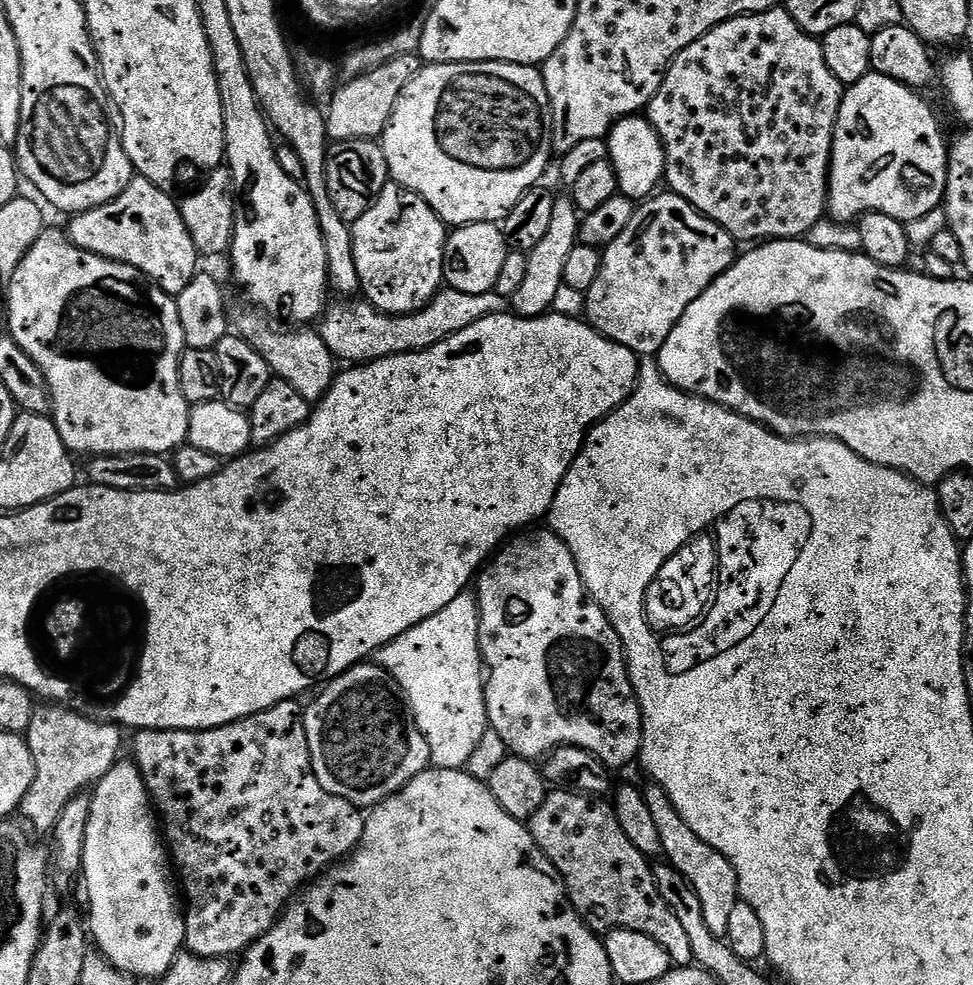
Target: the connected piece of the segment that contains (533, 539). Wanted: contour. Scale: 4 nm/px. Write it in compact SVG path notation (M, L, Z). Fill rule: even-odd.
M524 530L513 535L485 563L474 584L476 604L480 608L480 658L484 662L486 673L484 701L486 702L489 729L494 736L496 732L497 738L508 747L507 751L511 755L521 756L524 760L539 761L556 748L561 748L563 744L569 744L594 754L602 763L608 765L609 769L624 768L631 760L633 763L639 757L644 737L644 719L640 713L640 703L636 697L636 691L632 689L632 683L628 677L628 662L624 659L624 647L604 611L593 602L592 597L584 588L582 574L578 574L574 554L570 554L566 542L562 542L562 538L558 538L551 530L532 531L536 530Z

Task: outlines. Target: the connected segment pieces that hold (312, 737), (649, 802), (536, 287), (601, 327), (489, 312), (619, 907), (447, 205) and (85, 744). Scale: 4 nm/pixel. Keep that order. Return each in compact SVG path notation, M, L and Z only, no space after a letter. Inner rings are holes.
M361 662L354 665L327 681L312 698L312 705L303 709L304 729L314 774L330 794L346 798L346 802L361 810L371 810L395 792L401 792L415 776L425 772L431 765L430 746L412 721L412 713L396 679L379 663Z
M649 783L647 787L643 789L646 807L658 826L667 863L678 869L687 878L690 886L694 886L694 894L698 894L698 902L702 902L702 915L706 918L710 934L727 937L730 913L738 903L738 878L734 866L730 866L730 862L722 858L722 854L718 854L714 846L706 846L706 842L702 842L702 838L698 838L698 834L694 834L694 830L690 830L686 822L682 822L682 814L674 810L666 790L654 783Z
M561 195L554 202L554 218L550 218L550 230L546 230L546 235L542 237L542 242L534 246L534 250L528 253L526 262L526 278L522 281L522 286L518 286L516 293L511 296L510 304L518 316L542 316L549 311L548 308L556 300L556 295L564 288L564 275L566 274L566 262L570 258L570 250L574 250L580 238L580 222L582 216L577 212L571 195Z
M671 190L653 195L637 207L634 218L630 218L630 226L626 226L626 230L603 249L598 278L594 278L594 286L590 286L586 293L587 323L608 340L635 352L637 357L655 357L666 338L670 338L670 330L674 330L686 310L690 310L690 302L697 300L727 268L732 267L736 248L737 241L722 226L690 206L686 198Z
M441 287L434 299L421 312L411 312L405 316L390 316L380 312L367 302L336 302L325 311L318 324L318 333L337 361L349 365L368 364L372 360L381 360L387 356L397 356L407 352L421 352L446 338L474 326L487 316L496 316L499 312L508 312L509 301L496 291L486 294L462 294L462 290Z
M549 791L542 806L538 806L532 819L527 821L526 827L544 857L556 867L561 880L564 881L564 889L568 891L568 901L584 919L586 927L597 934L607 934L616 928L641 932L652 936L654 942L658 942L658 946L666 950L673 965L688 966L693 963L686 930L682 930L678 918L674 918L674 913L666 906L666 902L662 902L662 894L658 894L649 857L641 854L631 844L630 838L626 838L626 833L622 826L618 826L618 818L607 799L586 796L582 792Z
M487 60L481 64L429 64L421 67L411 82L398 94L398 102L394 102L394 114L390 114L390 122L382 137L382 147L386 154L386 166L389 177L395 183L422 197L436 211L440 219L448 226L462 224L496 224L502 222L510 214L514 206L525 194L541 183L548 163L554 160L552 151L552 134L550 131L550 109L546 82L543 71L530 64L504 64L501 60Z
M77 714L64 715L61 720L35 720L26 733L34 758L35 778L19 811L38 830L51 831L66 802L79 795L84 786L95 785L101 780L121 755L123 731L119 725L97 722Z

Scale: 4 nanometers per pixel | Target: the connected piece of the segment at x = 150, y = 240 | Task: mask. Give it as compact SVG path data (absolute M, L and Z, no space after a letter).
M137 175L118 198L75 213L66 225L68 238L90 254L134 266L167 296L180 296L196 276L198 253L186 222L182 222L179 203L168 195L165 189Z

